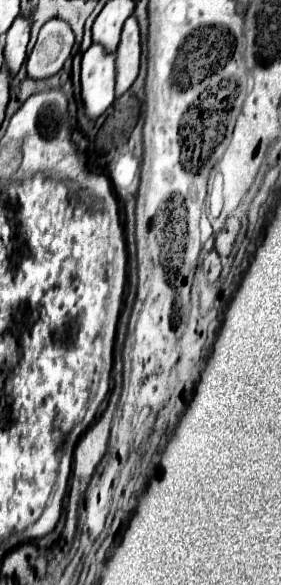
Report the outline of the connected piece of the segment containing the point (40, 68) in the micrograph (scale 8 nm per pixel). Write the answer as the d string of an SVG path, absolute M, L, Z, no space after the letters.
M50 19L38 35L38 41L26 61L26 71L30 79L48 79L56 75L64 61L70 57L74 45L74 33L70 25L62 19Z

